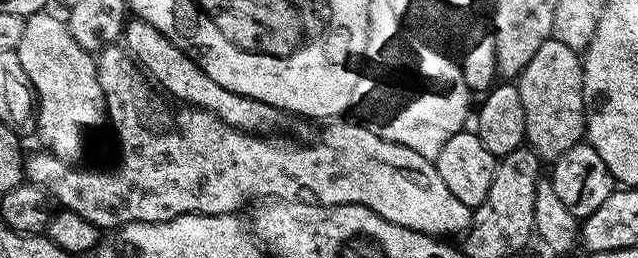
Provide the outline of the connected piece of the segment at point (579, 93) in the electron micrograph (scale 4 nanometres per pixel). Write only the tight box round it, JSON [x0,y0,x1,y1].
[518,39,586,162]

